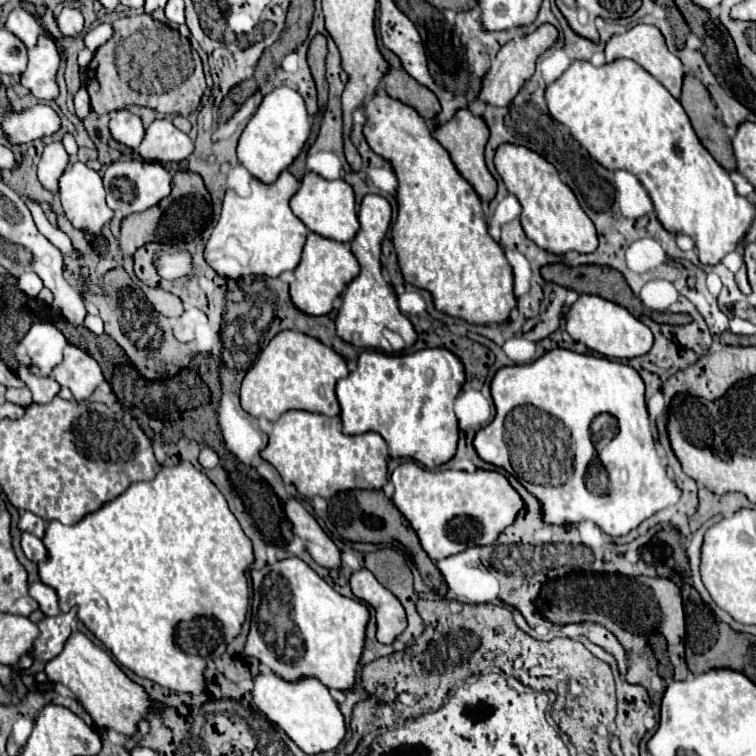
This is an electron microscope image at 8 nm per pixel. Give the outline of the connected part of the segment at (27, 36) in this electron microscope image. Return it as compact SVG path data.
M13 9L7 15L5 29L11 31L13 35L17 35L25 43L27 49L31 49L33 45L37 45L37 37L41 33L39 21L29 11L25 11L25 9Z

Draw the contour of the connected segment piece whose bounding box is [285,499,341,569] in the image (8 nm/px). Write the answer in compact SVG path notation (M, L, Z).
M287 499L285 515L293 525L293 533L301 537L301 541L305 543L305 547L307 547L307 551L315 563L319 563L327 569L335 569L341 565L339 549L323 533L323 529L313 519L313 515L297 499Z

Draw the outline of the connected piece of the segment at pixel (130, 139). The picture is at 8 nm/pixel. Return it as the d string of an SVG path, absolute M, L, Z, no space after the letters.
M131 111L111 113L109 129L111 129L113 139L117 139L119 143L123 143L123 145L127 145L131 149L137 149L139 143L143 141L143 135L145 135L141 117L137 117Z

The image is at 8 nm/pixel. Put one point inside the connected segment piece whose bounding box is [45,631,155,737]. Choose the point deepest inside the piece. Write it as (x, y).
(111, 698)

